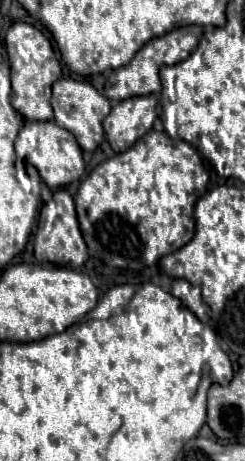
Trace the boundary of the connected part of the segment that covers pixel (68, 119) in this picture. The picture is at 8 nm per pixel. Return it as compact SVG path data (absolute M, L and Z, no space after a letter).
M59 79L52 86L51 106L54 121L73 133L83 151L95 151L99 143L105 139L103 135L103 119L111 111L109 99L103 97L91 83L81 83L75 79Z

